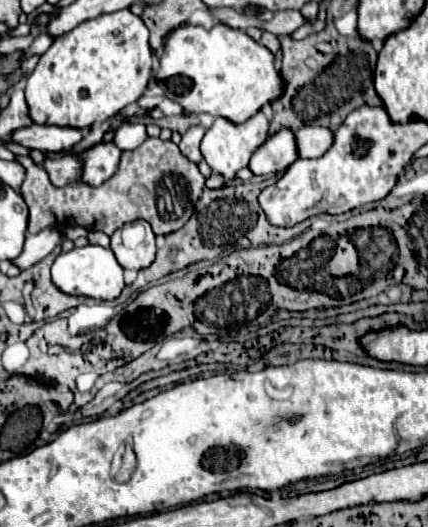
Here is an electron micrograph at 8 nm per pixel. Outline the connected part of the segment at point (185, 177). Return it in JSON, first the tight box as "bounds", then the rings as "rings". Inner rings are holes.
{"bounds":[18,138,206,236],"rings":[[[148,138],[136,150],[124,152],[118,172],[110,178],[110,182],[104,182],[102,188],[88,186],[84,182],[56,188],[46,170],[36,166],[32,158],[18,156],[18,162],[26,168],[26,180],[20,194],[30,210],[30,234],[38,234],[48,226],[76,224],[86,230],[102,230],[112,236],[114,230],[140,218],[152,226],[154,234],[170,234],[190,220],[206,182],[198,166],[182,156],[172,140],[162,142],[160,138]]]}

